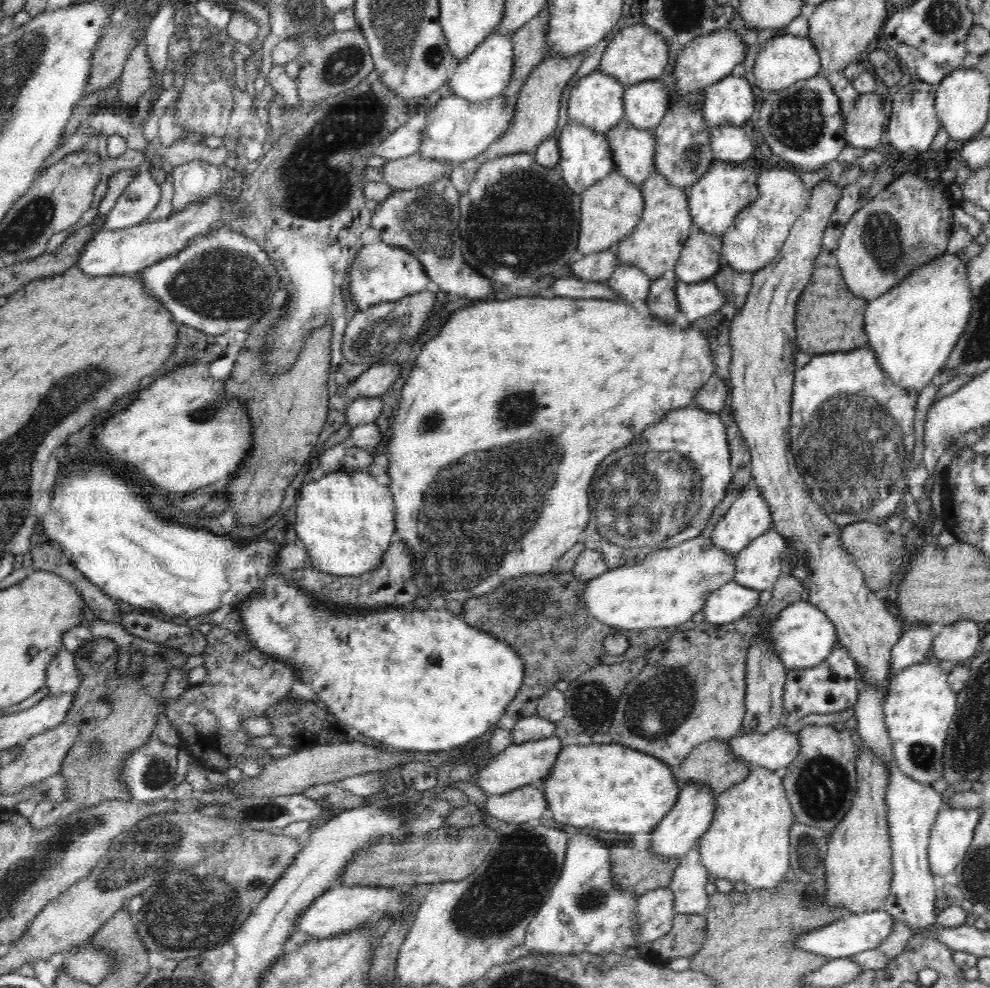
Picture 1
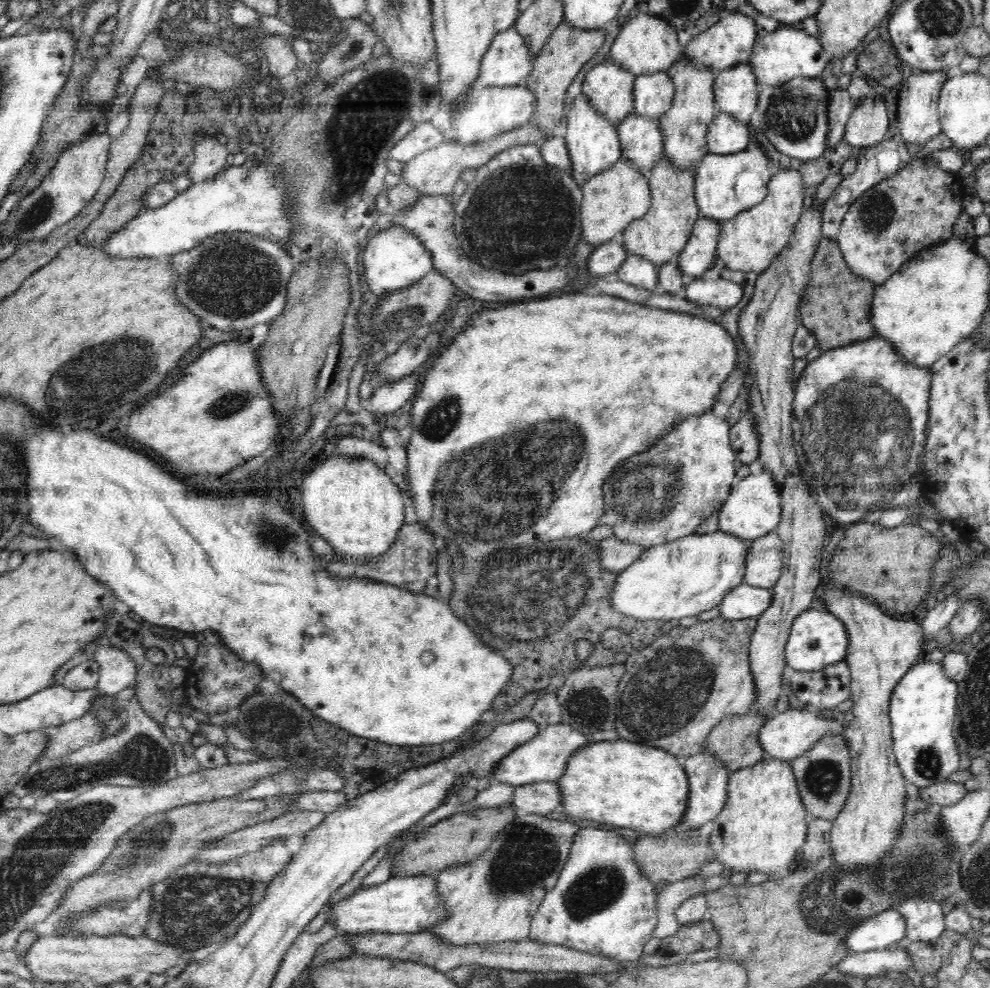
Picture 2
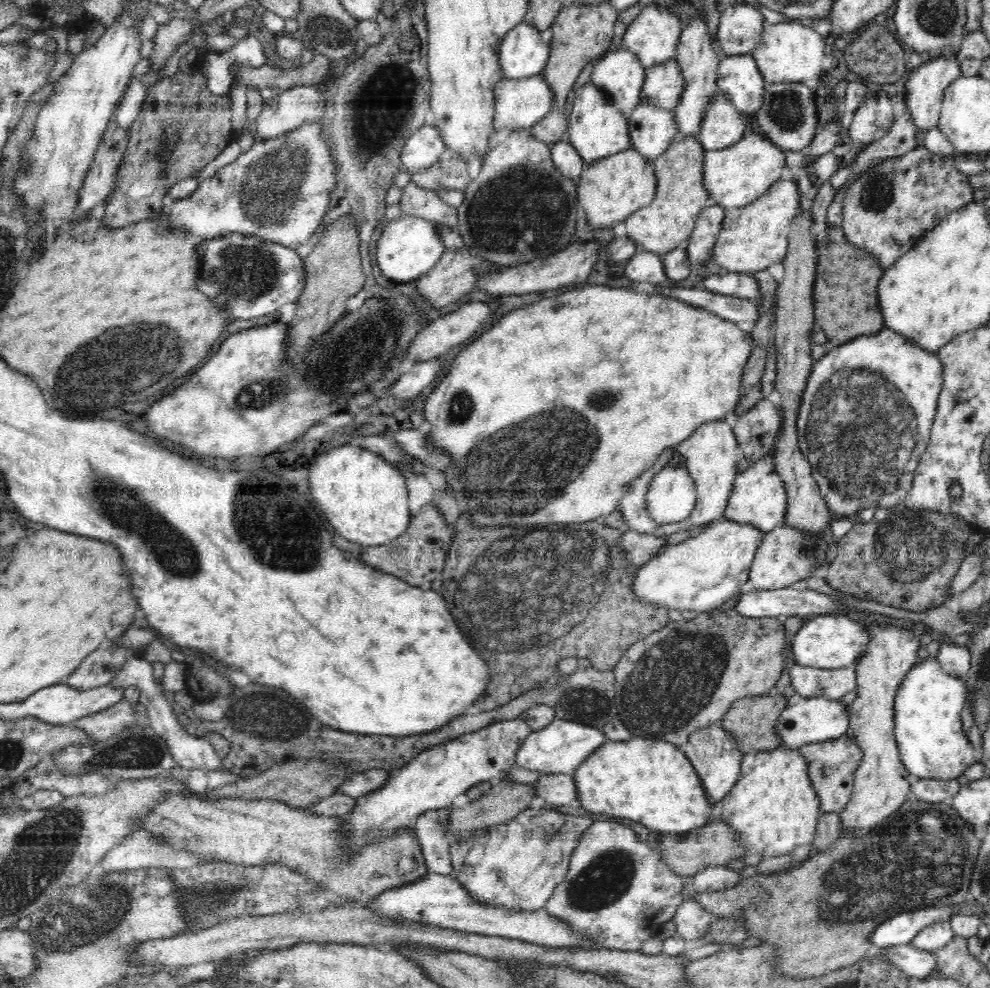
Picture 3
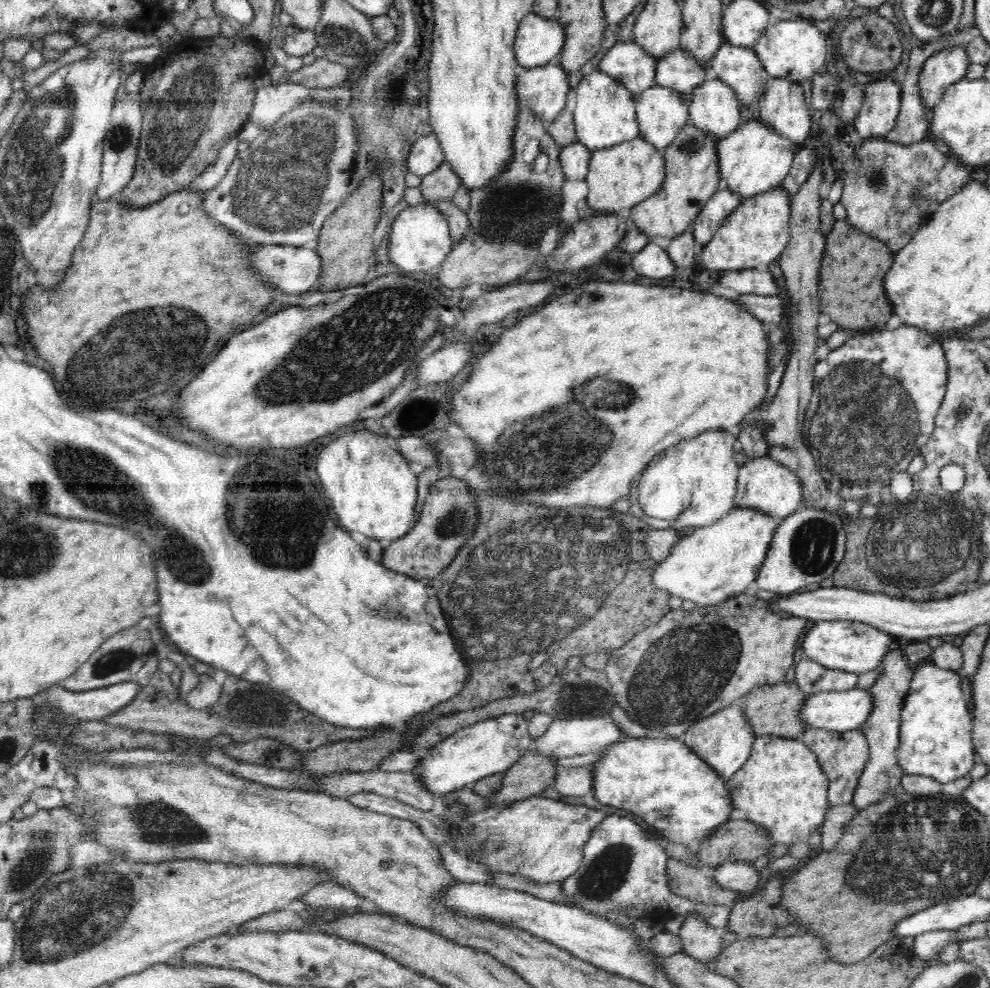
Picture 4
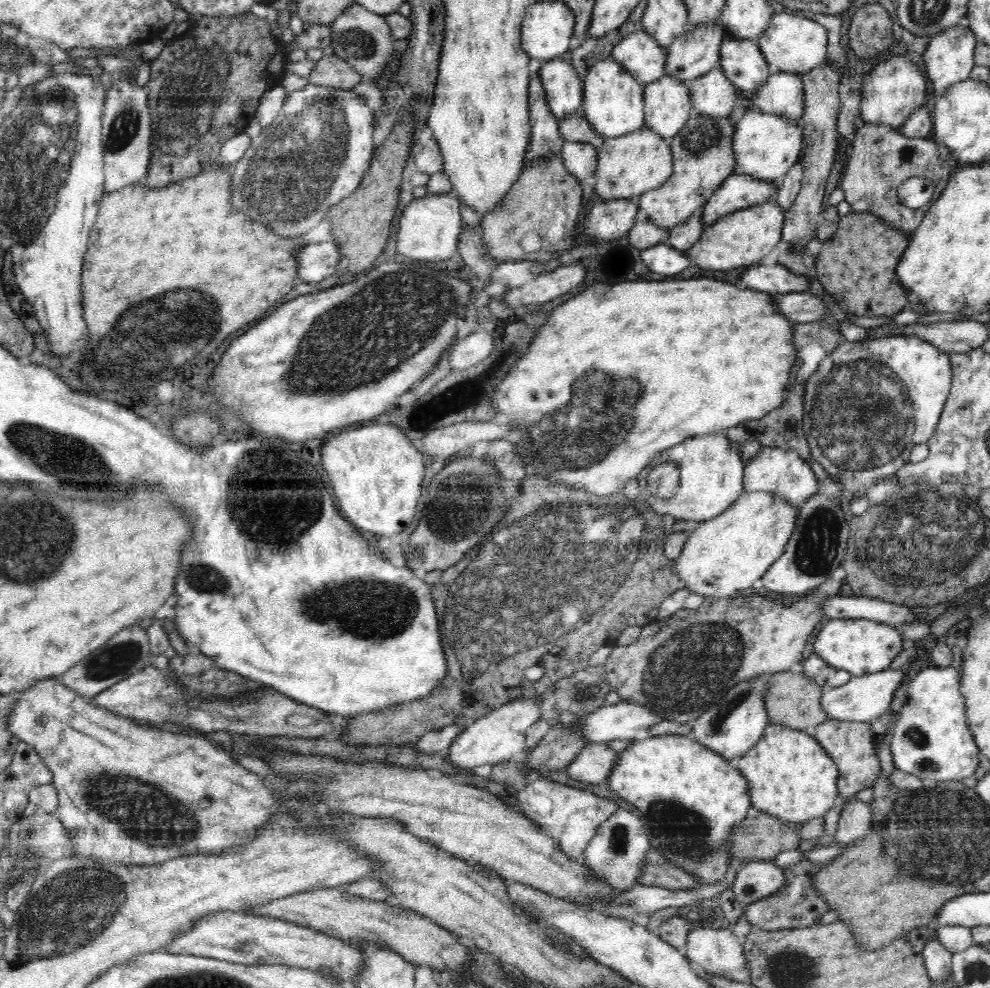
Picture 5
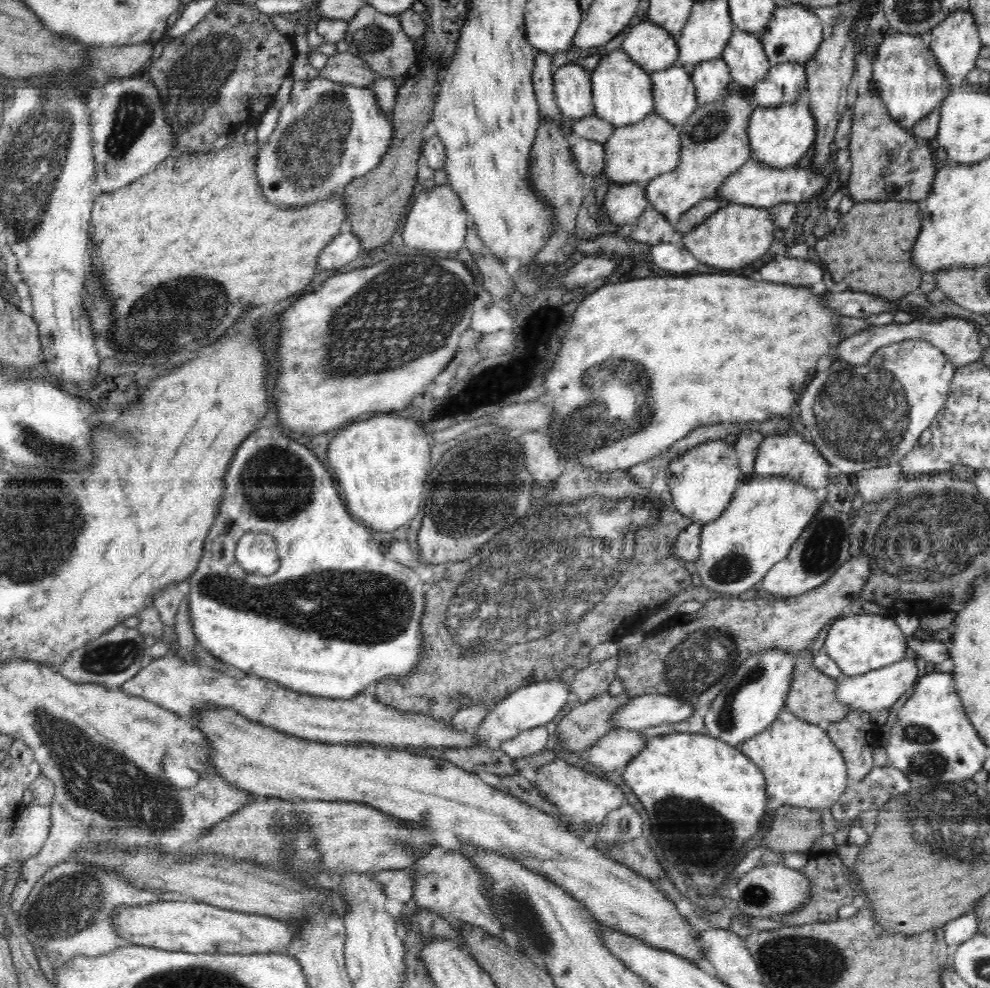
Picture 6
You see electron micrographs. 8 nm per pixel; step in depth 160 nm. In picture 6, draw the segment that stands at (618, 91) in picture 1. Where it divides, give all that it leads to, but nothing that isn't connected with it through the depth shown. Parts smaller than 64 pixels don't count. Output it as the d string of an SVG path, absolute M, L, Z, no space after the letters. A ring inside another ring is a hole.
M648 19L635 25L621 44L621 49L648 73L663 71L677 63L678 34L672 34Z

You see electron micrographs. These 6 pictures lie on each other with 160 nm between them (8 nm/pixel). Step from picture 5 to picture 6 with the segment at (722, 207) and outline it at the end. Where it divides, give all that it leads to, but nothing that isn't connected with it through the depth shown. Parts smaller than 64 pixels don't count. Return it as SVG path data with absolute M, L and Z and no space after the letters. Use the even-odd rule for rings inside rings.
M751 158L742 168L724 180L724 184L715 192L715 196L726 201L727 204L747 205L762 209L772 208L783 202L798 204L822 192L825 184L829 182L828 175L823 172L814 172L807 164L790 168L770 168Z

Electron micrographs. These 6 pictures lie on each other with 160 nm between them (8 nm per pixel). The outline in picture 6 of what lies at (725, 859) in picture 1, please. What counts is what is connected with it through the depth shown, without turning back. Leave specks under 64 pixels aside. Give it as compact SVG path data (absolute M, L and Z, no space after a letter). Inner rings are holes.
M785 709L766 730L743 743L739 752L752 760L763 772L767 798L780 800L783 805L814 810L831 809L831 806L838 802L838 798L846 790L846 779L848 779L846 761L840 750L830 741L826 729L820 725L802 721Z

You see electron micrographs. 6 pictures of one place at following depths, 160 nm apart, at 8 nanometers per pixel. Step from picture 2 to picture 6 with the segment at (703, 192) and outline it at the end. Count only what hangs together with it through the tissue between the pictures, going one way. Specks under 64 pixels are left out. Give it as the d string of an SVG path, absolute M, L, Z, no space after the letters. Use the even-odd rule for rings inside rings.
M807 100L786 102L780 106L755 106L748 123L747 133L751 158L770 168L790 168L804 164L804 157L812 148L816 123Z

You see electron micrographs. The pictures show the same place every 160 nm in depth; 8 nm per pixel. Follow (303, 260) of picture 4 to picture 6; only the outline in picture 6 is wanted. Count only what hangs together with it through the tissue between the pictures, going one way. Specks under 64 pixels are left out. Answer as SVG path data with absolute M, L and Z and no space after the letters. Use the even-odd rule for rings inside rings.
M354 233L338 234L319 254L318 273L331 269L338 270L355 260L360 252L360 239Z

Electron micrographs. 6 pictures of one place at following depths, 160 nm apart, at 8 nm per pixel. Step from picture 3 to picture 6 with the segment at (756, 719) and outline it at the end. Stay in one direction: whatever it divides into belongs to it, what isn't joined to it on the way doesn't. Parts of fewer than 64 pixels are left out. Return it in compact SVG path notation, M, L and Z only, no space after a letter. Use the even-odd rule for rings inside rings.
M808 646L804 652L796 656L792 673L792 688L788 692L784 709L802 721L820 725L826 729L830 723L844 720L852 709L848 709L846 705L840 703L840 700L836 700L836 690L840 686L840 679L825 676L823 672L820 672L814 666L812 653L814 652L811 646Z

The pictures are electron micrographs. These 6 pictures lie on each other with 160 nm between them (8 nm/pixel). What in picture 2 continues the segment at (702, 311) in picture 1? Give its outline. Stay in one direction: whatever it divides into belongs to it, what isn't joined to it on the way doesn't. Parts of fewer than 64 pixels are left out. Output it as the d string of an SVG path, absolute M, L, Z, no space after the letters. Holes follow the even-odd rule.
M695 278L684 286L682 294L686 300L701 304L701 306L717 306L730 308L743 297L745 291L731 280Z

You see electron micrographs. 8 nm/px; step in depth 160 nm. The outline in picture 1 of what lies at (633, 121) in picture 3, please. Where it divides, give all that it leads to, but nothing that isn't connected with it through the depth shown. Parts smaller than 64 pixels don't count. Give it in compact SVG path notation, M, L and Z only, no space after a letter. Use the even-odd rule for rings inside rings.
M622 118L605 135L616 172L638 185L655 173L657 142L653 131L634 128Z

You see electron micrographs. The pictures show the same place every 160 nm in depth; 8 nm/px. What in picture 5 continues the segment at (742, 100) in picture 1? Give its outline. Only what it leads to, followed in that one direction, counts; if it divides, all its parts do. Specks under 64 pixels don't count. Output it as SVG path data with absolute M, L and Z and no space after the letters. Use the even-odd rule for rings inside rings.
M726 36L720 45L719 67L742 91L758 89L771 75L759 43L753 39Z

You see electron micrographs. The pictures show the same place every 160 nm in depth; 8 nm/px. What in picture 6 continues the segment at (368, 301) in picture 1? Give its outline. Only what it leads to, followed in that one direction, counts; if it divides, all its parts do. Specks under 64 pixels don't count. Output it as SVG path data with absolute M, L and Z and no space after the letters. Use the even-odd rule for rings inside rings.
M448 183L440 184L423 190L416 198L404 220L402 238L407 247L419 248L422 252L449 253L458 251L464 244L471 226L471 219L452 187Z

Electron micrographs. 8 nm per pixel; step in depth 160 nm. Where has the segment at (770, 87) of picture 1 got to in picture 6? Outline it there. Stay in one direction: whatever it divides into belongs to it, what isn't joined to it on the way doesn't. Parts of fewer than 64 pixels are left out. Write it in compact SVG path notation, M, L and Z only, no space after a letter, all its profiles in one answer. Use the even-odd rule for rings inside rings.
M794 4L789 8L777 7L768 24L755 34L762 41L769 65L774 68L786 62L808 64L816 54L827 31L826 25L813 13L813 9Z

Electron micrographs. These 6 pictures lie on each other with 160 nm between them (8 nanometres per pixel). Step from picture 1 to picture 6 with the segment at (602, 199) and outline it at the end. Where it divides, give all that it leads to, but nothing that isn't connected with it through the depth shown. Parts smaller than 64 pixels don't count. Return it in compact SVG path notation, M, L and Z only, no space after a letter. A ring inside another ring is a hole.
M652 112L636 122L620 128L603 142L605 150L604 170L607 186L612 184L640 184L647 185L660 174L670 172L676 168L681 155L680 131L681 125L670 124L661 116Z

